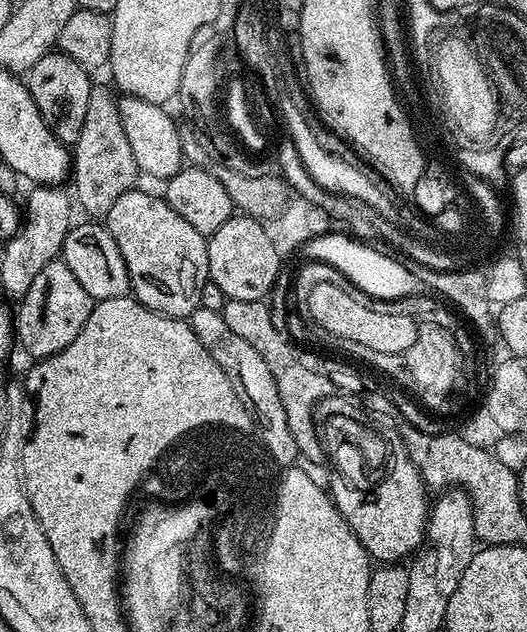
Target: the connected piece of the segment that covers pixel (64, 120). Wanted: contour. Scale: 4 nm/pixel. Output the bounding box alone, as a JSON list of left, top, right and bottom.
[26,52,92,144]

